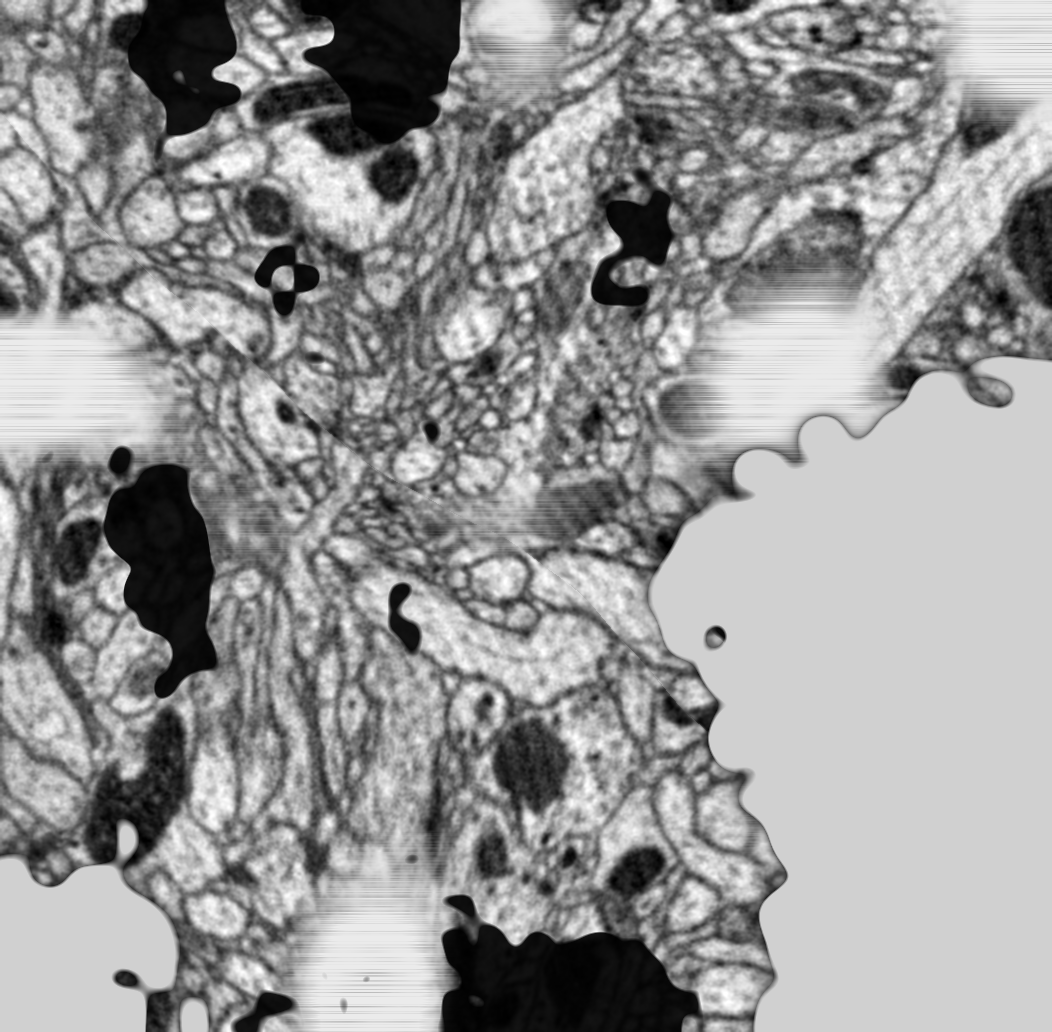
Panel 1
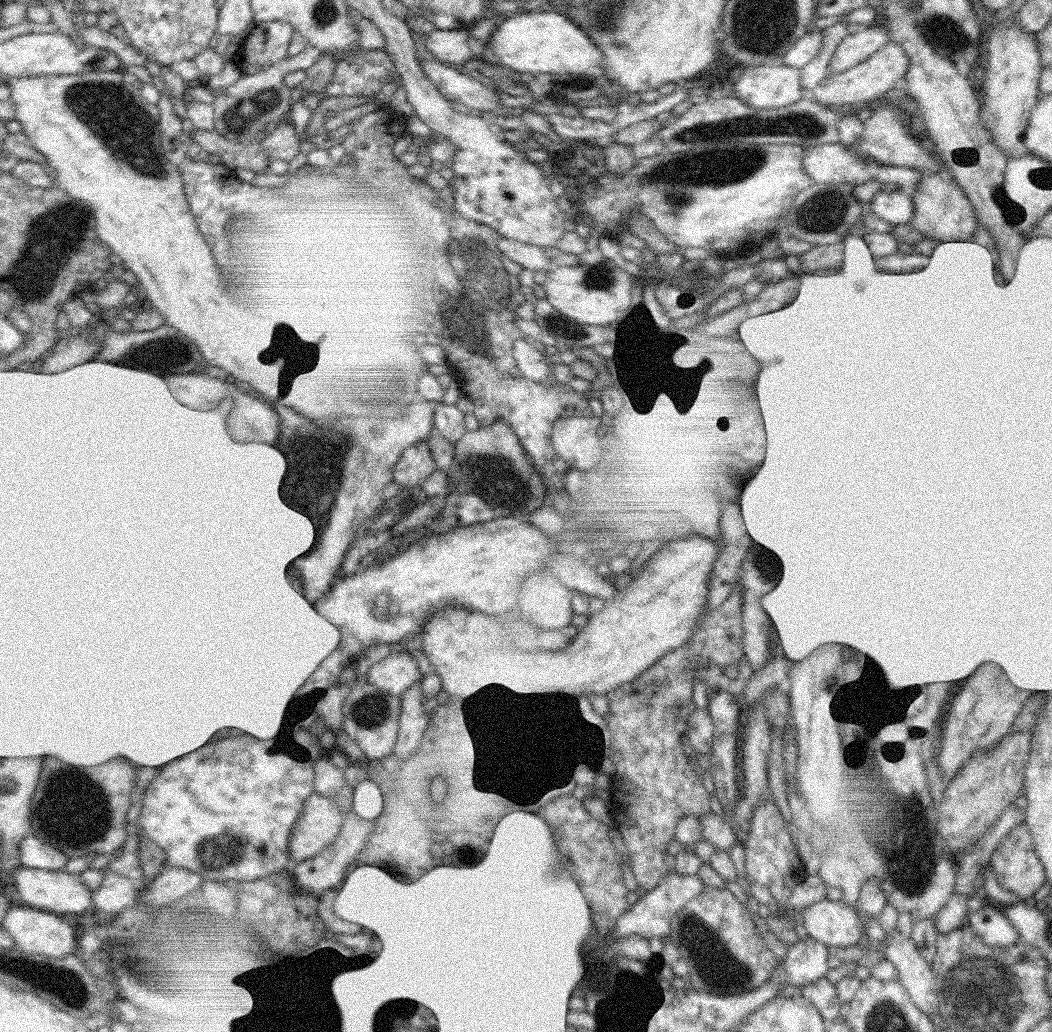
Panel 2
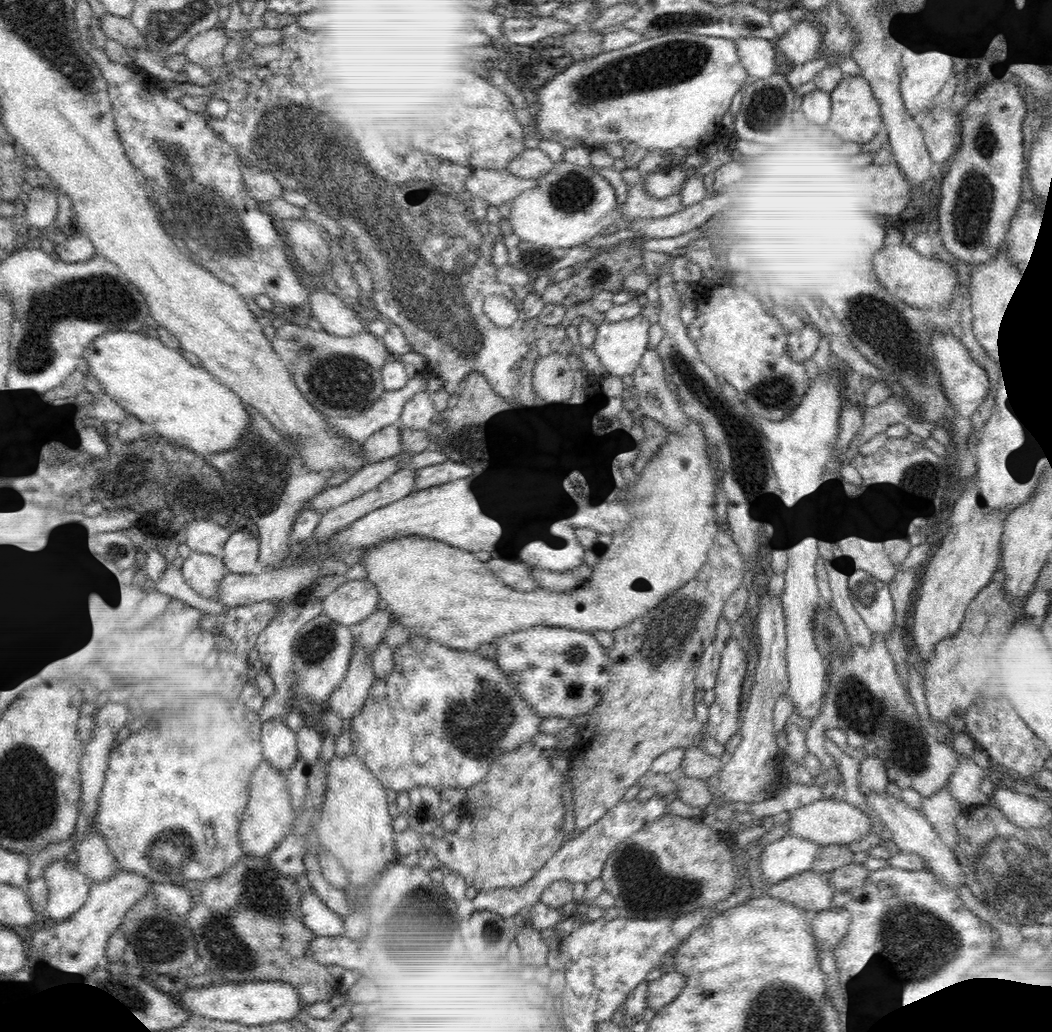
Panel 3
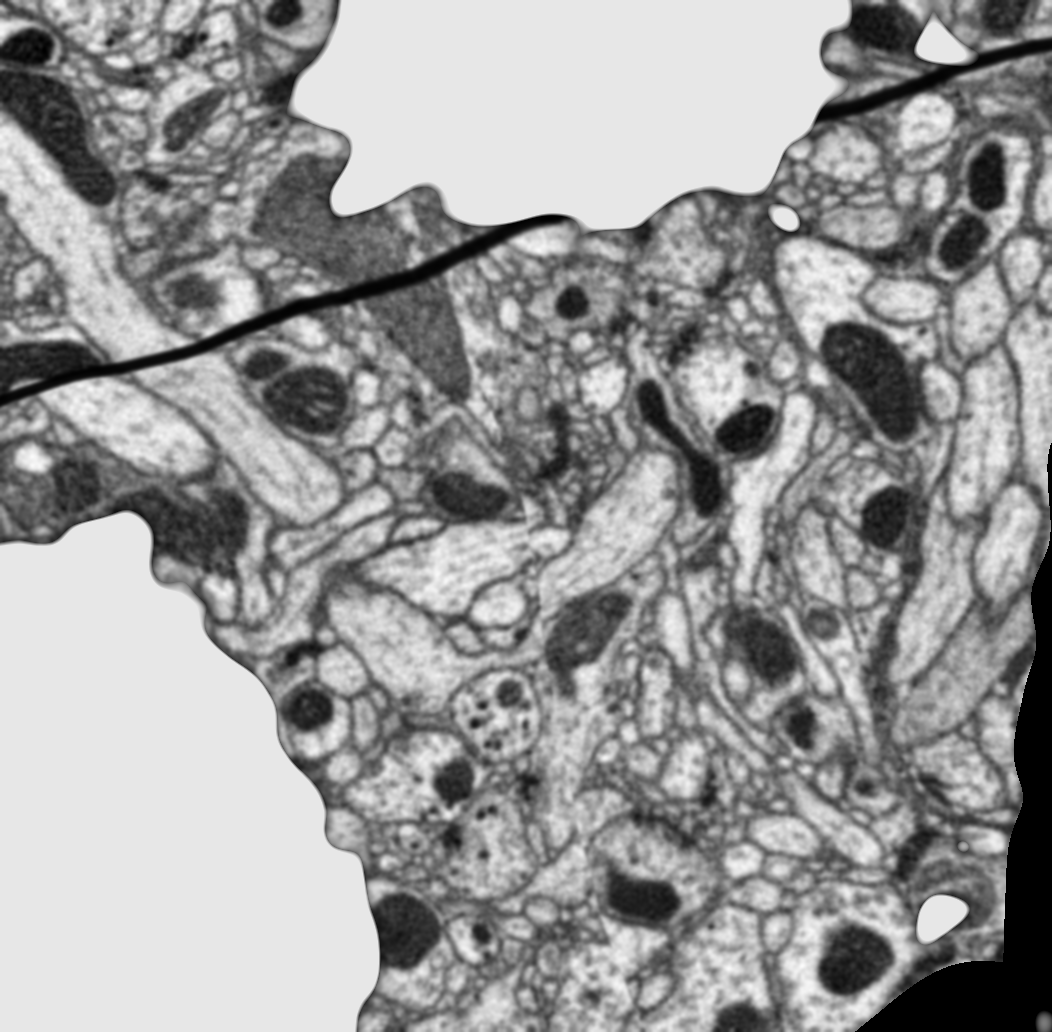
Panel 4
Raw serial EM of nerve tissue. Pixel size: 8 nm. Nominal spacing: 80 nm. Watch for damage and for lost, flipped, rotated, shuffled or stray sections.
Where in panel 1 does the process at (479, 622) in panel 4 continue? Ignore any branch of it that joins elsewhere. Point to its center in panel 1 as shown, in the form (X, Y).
(496, 581)

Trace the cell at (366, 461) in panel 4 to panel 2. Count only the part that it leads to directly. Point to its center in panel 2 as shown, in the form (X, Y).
(414, 467)

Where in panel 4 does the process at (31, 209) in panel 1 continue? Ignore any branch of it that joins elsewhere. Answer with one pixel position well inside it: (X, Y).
(926, 122)

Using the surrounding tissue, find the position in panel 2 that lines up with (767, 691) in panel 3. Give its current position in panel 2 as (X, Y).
(775, 769)

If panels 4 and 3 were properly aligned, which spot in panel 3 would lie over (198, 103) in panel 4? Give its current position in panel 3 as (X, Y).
(183, 15)

